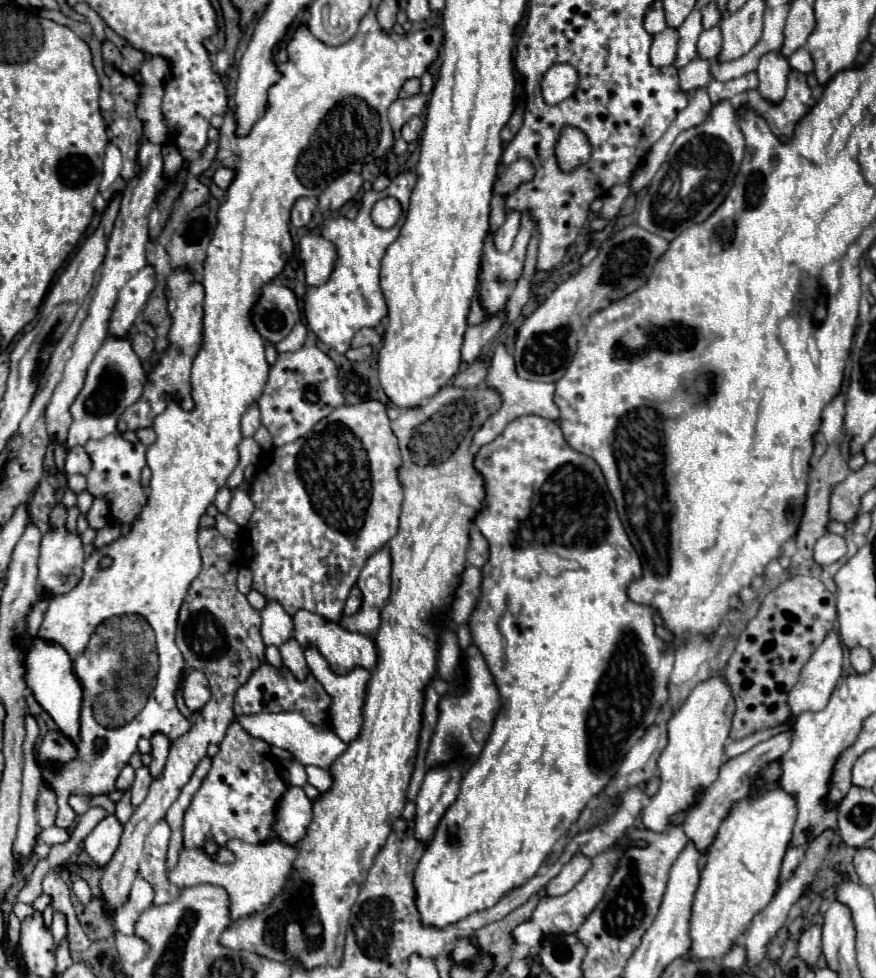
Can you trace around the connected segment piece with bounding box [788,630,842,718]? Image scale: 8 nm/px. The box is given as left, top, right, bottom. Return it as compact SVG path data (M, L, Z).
M832 630L826 634L824 642L820 646L814 648L810 660L804 664L798 682L794 684L794 688L788 692L788 706L790 706L790 716L798 718L804 712L818 712L828 704L828 698L838 682L838 678L842 676L842 642L840 636Z

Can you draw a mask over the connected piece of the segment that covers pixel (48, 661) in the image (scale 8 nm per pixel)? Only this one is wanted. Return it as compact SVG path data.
M34 638L24 642L24 650L28 650L28 662L24 662L28 674L26 684L32 690L36 702L52 716L58 728L76 744L78 728L80 728L80 708L82 708L83 690L80 682L74 676L72 660L64 648L54 642L46 642L42 638Z

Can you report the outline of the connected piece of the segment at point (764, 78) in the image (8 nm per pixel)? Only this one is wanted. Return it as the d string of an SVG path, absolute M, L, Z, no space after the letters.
M776 52L766 54L764 58L760 58L756 74L760 80L760 86L758 86L760 96L772 104L782 102L782 98L786 94L788 74L790 74L788 60L780 58L780 54L776 54Z

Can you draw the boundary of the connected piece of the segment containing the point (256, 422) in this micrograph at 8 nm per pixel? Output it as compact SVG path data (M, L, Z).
M254 402L254 404L246 410L246 414L242 416L241 432L243 437L254 436L261 424L262 420L260 420L260 410L258 410L258 404Z

